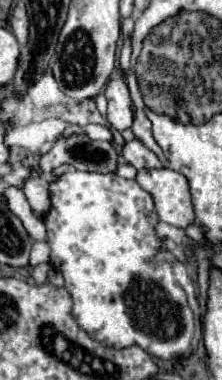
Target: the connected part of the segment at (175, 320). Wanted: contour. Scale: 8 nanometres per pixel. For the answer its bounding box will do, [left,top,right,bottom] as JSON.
[44,171,202,359]

